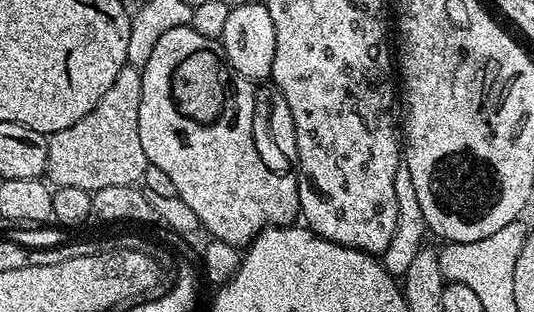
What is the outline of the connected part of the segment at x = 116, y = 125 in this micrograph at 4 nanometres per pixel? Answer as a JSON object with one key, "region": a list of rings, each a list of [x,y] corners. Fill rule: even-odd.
{"region":[[[124,67],[122,73],[114,77],[114,85],[106,89],[102,101],[98,101],[82,121],[74,121],[70,129],[58,129],[58,133],[48,136],[46,175],[56,187],[94,192],[110,185],[130,187],[143,180],[144,170],[150,164],[138,138],[138,105],[142,105],[140,72],[139,67]]]}

